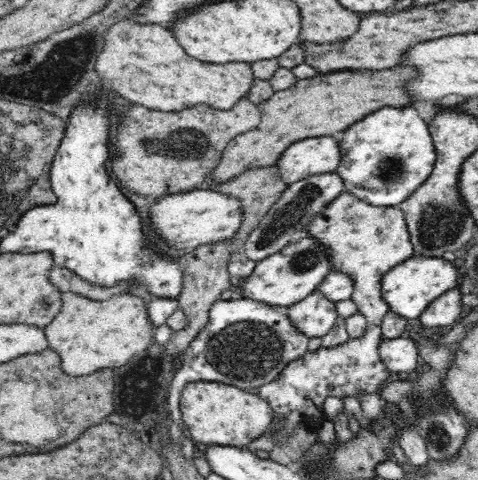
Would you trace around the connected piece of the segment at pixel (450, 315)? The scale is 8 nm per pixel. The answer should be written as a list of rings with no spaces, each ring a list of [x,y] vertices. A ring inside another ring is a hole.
[[[453,289],[453,293],[445,293],[445,297],[433,300],[421,313],[417,319],[423,327],[435,330],[445,329],[451,325],[461,313],[461,301],[459,293]]]

